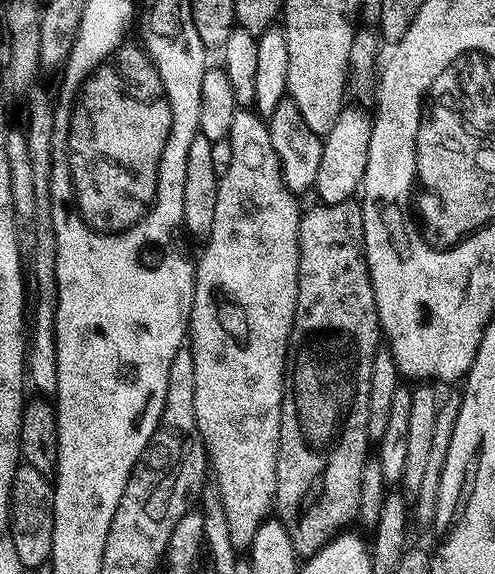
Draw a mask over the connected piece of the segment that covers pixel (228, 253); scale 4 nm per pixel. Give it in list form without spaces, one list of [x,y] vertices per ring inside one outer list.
[[[238,110],[234,114],[234,126],[230,126],[230,134],[228,135],[230,142],[230,151],[232,158],[230,158],[230,170],[226,170],[226,174],[221,176],[220,185],[218,186],[218,202],[214,206],[214,226],[210,230],[206,243],[203,245],[204,253],[201,254],[200,260],[195,261],[196,266],[196,293],[194,294],[194,302],[192,303],[192,323],[190,325],[190,347],[192,349],[192,357],[194,358],[194,414],[196,415],[196,425],[200,431],[200,436],[204,439],[204,445],[208,453],[210,461],[211,475],[218,482],[218,487],[222,494],[222,504],[225,506],[226,521],[230,528],[230,541],[237,550],[251,549],[254,542],[254,534],[258,534],[258,526],[264,524],[265,520],[269,519],[270,513],[274,508],[274,501],[276,499],[276,459],[278,458],[278,442],[280,441],[280,407],[284,401],[284,363],[288,361],[288,339],[292,333],[294,326],[294,314],[296,313],[296,303],[298,302],[298,234],[300,233],[300,207],[296,205],[296,196],[284,187],[284,179],[280,173],[280,163],[278,162],[278,154],[274,150],[274,146],[270,142],[270,134],[268,133],[268,126],[265,117],[257,114],[252,110]]]

